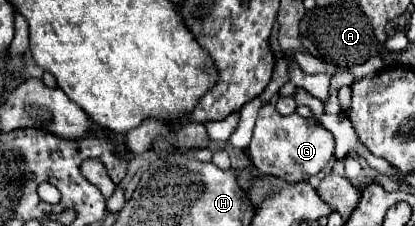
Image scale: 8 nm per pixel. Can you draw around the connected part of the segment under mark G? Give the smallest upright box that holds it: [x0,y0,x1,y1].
[247,103,335,183]

